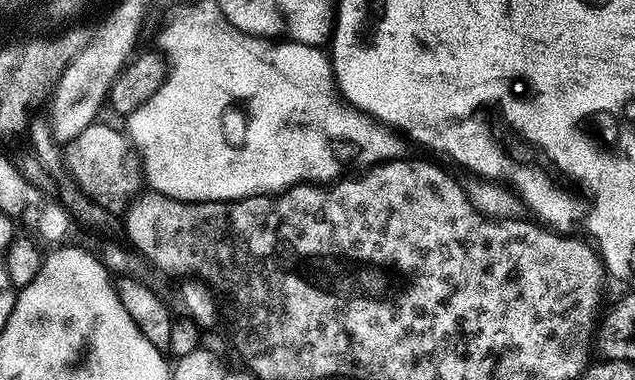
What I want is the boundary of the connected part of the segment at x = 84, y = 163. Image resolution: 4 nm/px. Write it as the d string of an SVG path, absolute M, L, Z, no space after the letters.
M96 122L88 126L84 134L76 134L76 138L68 141L64 148L66 169L88 198L94 199L109 214L122 214L139 199L143 191L142 158L123 129L121 132L110 124L102 123Z

